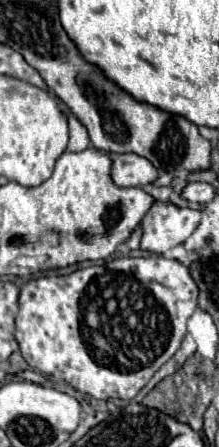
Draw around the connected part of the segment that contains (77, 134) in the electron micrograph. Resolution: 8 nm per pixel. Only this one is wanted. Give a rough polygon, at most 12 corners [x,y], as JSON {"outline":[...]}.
{"outline":[[68,114],[68,152],[82,152],[90,146],[86,128]]}

